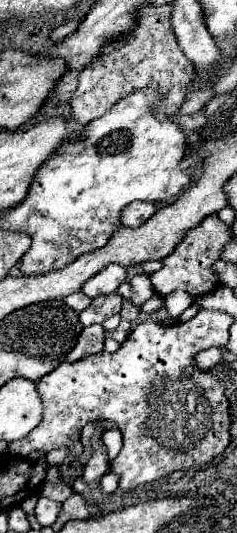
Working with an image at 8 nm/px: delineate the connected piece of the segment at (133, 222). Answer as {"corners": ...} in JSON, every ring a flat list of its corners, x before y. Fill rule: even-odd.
{"corners":[[134,201,122,211,122,225,124,227,140,227,156,213,156,205,148,201]]}

